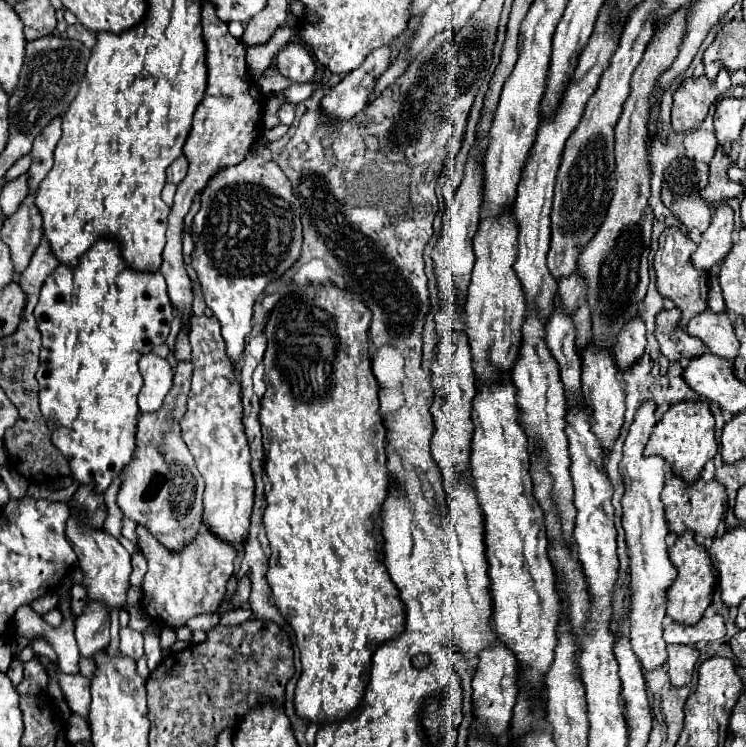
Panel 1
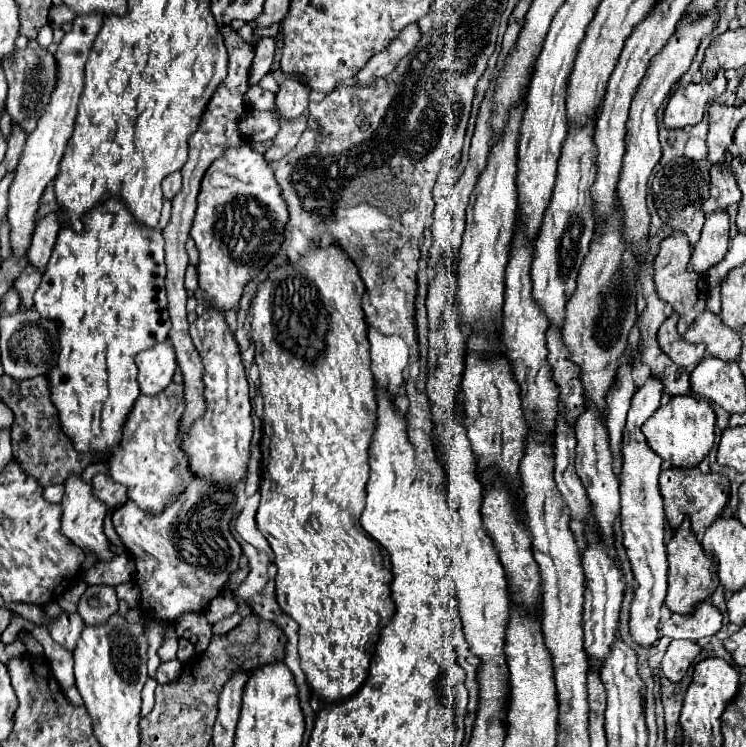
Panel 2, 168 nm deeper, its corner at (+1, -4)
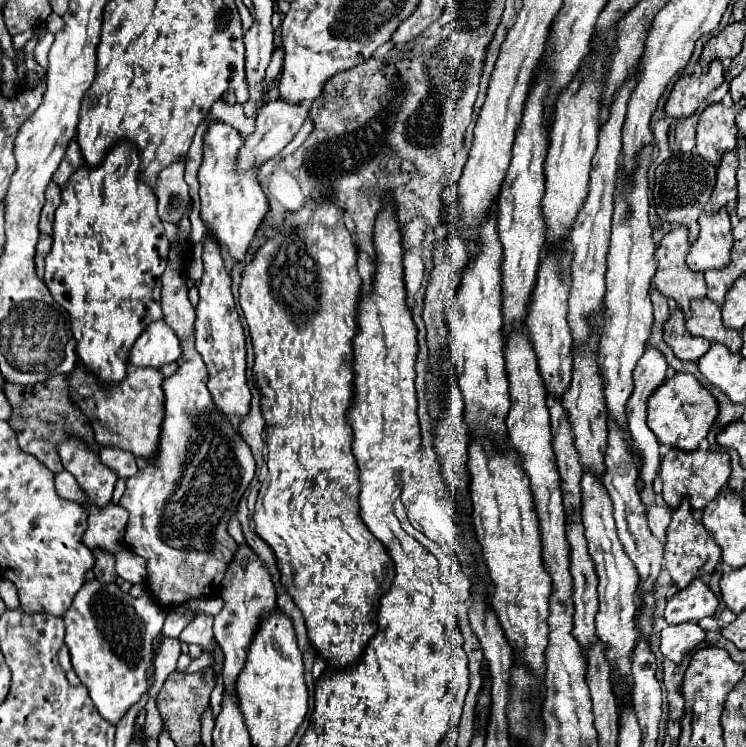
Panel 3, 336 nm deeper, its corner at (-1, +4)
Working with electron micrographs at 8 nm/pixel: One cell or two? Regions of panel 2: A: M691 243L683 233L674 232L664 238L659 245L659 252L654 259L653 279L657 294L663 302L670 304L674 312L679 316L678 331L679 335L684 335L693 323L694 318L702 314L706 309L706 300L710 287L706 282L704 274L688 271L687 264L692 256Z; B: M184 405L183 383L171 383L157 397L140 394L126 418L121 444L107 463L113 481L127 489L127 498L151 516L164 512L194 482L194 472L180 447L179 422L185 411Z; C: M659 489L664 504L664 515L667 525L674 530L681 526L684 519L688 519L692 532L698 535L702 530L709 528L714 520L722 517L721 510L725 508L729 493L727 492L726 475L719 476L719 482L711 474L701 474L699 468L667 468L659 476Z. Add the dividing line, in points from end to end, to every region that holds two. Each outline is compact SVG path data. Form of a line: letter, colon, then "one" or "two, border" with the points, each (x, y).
A: one
B: one
C: one

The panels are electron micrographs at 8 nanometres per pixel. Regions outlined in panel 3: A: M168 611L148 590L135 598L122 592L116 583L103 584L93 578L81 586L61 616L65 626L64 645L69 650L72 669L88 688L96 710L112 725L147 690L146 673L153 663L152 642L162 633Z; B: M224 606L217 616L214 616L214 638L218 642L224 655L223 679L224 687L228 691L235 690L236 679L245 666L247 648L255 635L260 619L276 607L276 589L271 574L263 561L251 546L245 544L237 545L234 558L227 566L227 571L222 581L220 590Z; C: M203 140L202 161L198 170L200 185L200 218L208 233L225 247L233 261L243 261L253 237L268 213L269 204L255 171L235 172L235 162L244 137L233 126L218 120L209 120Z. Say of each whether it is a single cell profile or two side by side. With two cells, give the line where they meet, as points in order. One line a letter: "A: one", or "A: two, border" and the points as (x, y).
A: one
B: one
C: one

